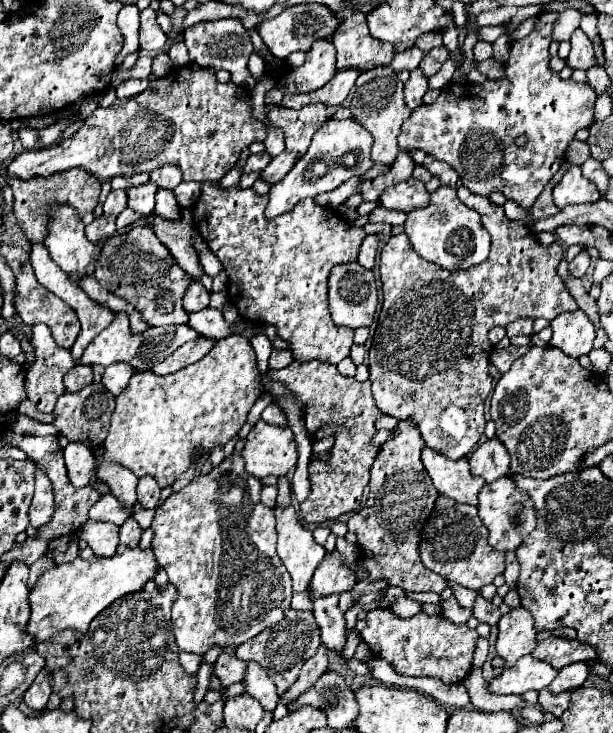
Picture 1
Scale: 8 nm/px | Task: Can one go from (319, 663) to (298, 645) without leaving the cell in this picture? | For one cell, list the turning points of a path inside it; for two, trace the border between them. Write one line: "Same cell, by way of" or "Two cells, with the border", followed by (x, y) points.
Two cells, with the border (279, 696), (284, 695), (292, 687), (296, 679), (298, 679), (304, 663), (307, 663), (307, 660), (316, 654), (318, 647), (322, 644)

